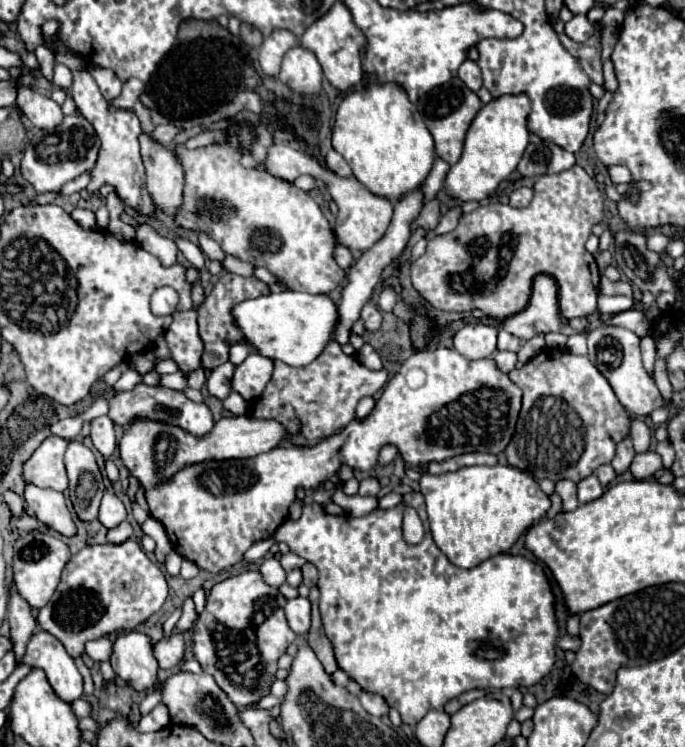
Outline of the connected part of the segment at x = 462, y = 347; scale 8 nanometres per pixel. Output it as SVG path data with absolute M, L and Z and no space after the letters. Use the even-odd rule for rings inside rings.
M466 324L454 334L454 348L470 358L490 358L496 352L496 326L488 324Z

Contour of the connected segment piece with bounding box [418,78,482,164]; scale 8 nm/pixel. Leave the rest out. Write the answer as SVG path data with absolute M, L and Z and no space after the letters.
M452 78L450 82L430 90L428 94L424 94L418 102L418 108L424 116L426 128L430 130L430 134L436 142L436 154L442 160L446 160L448 164L456 164L462 156L462 150L464 150L466 130L468 130L470 122L474 120L474 116L478 114L478 110L482 108L482 102L476 96L476 92L472 92L460 78Z

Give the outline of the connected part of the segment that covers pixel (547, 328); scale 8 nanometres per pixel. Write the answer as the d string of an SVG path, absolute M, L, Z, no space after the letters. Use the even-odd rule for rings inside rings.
M540 274L534 280L534 290L530 304L500 322L500 328L518 336L520 340L530 340L538 332L558 332L560 318L558 318L558 306L554 304L556 296L556 284L550 276Z

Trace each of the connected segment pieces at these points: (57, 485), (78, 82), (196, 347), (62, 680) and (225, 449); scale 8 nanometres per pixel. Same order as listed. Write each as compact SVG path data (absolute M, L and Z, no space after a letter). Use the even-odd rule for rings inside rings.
M48 436L36 452L24 462L22 476L26 484L40 488L52 488L64 492L68 488L68 478L64 470L64 452L68 442L58 436Z
M58 46L58 50L54 50L54 54L56 54L56 62L62 62L72 70L72 74L74 74L74 82L71 87L72 98L80 113L86 116L86 120L96 128L96 134L98 134L100 144L102 144L100 152L98 152L96 166L90 170L90 182L88 182L86 190L98 192L100 186L110 184L116 188L118 198L124 204L128 204L132 210L152 218L156 212L156 204L152 202L150 194L144 190L146 188L146 174L144 174L138 141L142 132L139 119L132 111L110 108L110 104L102 98L94 78L86 72L82 58L78 58L76 54L70 54L70 50L66 50L66 46Z
M196 306L188 312L174 312L174 322L166 330L166 342L170 346L172 360L184 374L190 374L192 370L200 368L200 356L204 350L202 340L198 336L196 316Z
M40 630L32 636L22 662L34 668L42 668L50 686L64 702L82 698L82 674L78 672L72 656L66 652L62 642L50 632Z
M234 416L234 418L222 418L214 424L212 432L198 438L186 432L184 428L146 420L146 418L134 418L118 444L120 456L126 464L126 468L140 480L144 488L156 486L162 482L162 478L168 478L170 474L176 474L182 470L182 466L204 462L204 460L230 460L230 458L252 458L262 452L274 450L280 442L288 440L290 434L286 428L276 420L262 420L252 416Z

